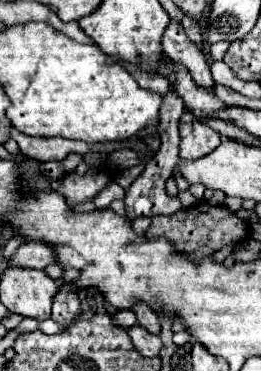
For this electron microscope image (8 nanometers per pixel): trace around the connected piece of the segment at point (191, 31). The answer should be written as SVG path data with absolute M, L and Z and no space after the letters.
M184 17L184 19L182 19L182 27L184 27L188 39L190 39L194 45L198 45L198 49L202 49L202 43L204 43L204 41L202 41L200 27L198 27L194 21L190 21L190 17Z

